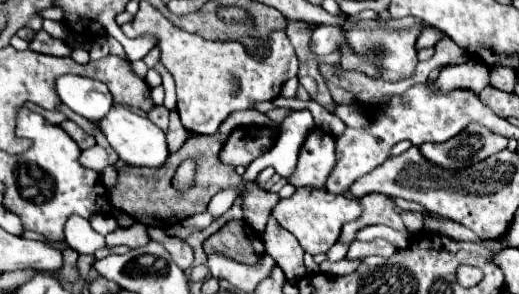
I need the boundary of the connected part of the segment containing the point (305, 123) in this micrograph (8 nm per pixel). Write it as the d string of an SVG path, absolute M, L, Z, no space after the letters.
M309 110L292 111L282 121L282 127L280 127L282 135L274 143L272 151L268 151L268 153L260 155L258 159L254 159L248 165L242 179L250 179L254 183L258 173L262 169L266 169L266 167L270 167L270 165L276 169L276 173L280 173L286 179L294 171L296 155L298 155L298 151L302 147L304 135L308 135L308 131L312 131L312 125L314 125L314 119Z

